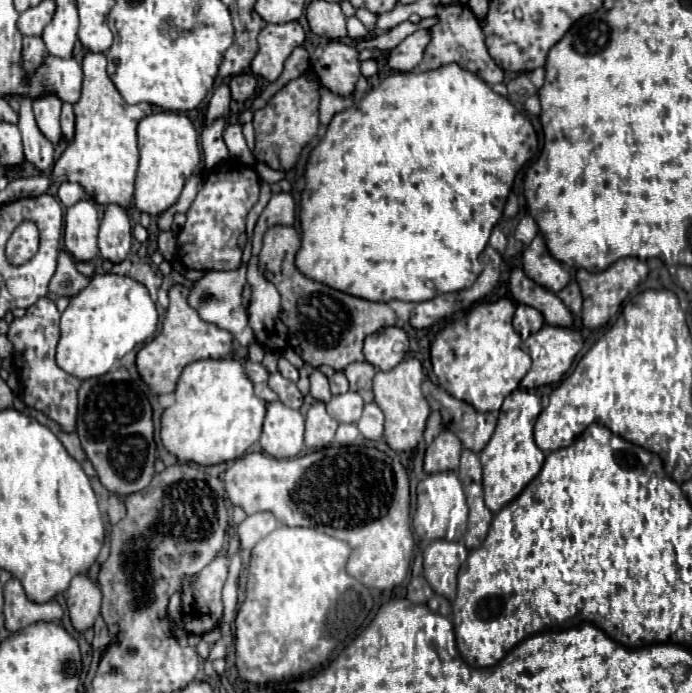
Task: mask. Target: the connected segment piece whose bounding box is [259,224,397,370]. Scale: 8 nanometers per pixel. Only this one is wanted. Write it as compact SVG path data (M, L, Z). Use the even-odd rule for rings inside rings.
M277 224L265 232L263 248L259 252L259 270L269 282L275 284L283 300L281 322L297 336L301 356L313 368L331 366L333 370L343 370L351 362L363 362L363 340L379 328L395 326L395 312L389 308L389 304L347 296L345 292L333 290L315 280L307 280L295 266L295 254L299 248L301 238L297 230L293 226ZM301 302L305 302L305 312L299 312L303 310Z

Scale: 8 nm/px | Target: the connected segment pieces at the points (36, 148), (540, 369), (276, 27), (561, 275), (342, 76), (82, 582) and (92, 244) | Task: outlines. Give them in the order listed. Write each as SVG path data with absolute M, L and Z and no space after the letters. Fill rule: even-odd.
M21 100L21 112L19 112L19 130L23 134L23 148L25 148L25 160L31 162L39 172L45 172L53 166L55 150L49 140L39 132L33 112L31 112L31 100Z
M545 324L539 332L531 334L523 342L523 349L531 356L531 370L525 374L521 380L521 388L535 388L535 386L545 386L545 384L557 384L561 378L567 374L571 368L575 356L581 350L581 334L573 328L559 328L559 326L549 326Z
M299 22L267 24L259 34L259 54L251 64L251 72L275 82L283 72L285 58L293 52L293 48L301 46L303 40L305 34Z
M535 236L535 240L523 250L523 270L539 286L555 294L569 282L569 272L547 252L545 240L541 236Z
M337 40L317 46L311 56L311 68L319 76L321 86L339 96L351 96L361 76L357 50L353 50L351 44Z
M77 574L67 588L67 608L77 630L85 632L93 626L101 608L101 588L87 574Z
M79 200L65 214L65 248L75 260L91 260L97 256L99 214L93 200Z

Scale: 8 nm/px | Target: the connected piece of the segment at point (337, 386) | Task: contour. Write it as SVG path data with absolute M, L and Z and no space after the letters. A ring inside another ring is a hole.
M336 372L329 378L329 382L333 395L344 394L349 391L349 382L343 372Z

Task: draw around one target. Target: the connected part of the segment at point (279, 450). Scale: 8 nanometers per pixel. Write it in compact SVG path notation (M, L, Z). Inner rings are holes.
M283 402L267 404L267 416L261 432L263 452L275 458L297 456L303 448L303 422L299 410L287 408Z

